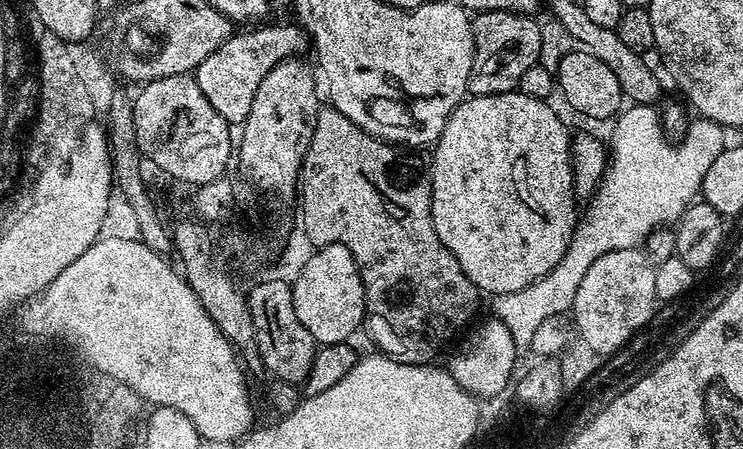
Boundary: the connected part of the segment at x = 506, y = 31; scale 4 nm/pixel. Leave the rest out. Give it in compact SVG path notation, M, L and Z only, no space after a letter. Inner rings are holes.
M481 12L472 20L472 37L476 45L474 46L474 58L472 59L472 69L470 70L470 78L468 79L468 91L474 96L501 96L504 92L511 92L517 87L524 73L524 68L518 66L517 68L508 68L515 62L516 56L529 56L527 59L532 62L539 61L540 57L540 28L527 15L519 12Z

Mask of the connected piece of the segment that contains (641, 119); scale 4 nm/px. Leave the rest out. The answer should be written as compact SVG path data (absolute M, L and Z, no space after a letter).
M647 104L628 107L625 107L615 117L611 125L613 128L612 146L610 142L610 167L599 177L595 185L597 186L596 197L593 198L592 205L585 212L583 209L582 215L575 221L572 236L568 240L560 261L541 280L535 280L522 290L505 296L497 296L491 301L492 308L496 311L493 312L495 319L501 320L509 328L510 334L517 342L523 342L523 340L530 342L534 336L534 330L538 330L539 323L546 322L546 318L551 316L567 313L571 309L574 294L578 294L578 286L582 286L582 278L586 278L586 270L590 270L590 266L594 266L594 262L602 258L602 254L610 254L616 250L639 249L640 243L655 228L660 228L663 224L675 225L681 214L688 209L689 204L697 199L704 183L706 170L714 166L714 158L718 158L718 154L726 147L725 129L710 120L701 119L696 132L685 138L681 148L675 148L664 137L662 116L655 112L657 110L655 107Z

